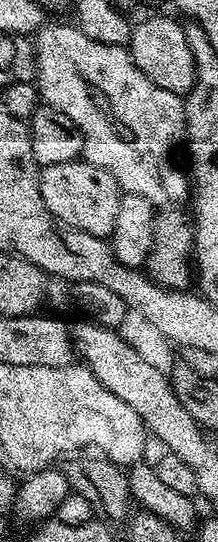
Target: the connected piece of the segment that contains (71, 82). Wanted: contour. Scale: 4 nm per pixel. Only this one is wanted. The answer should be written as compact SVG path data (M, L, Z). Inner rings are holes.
M49 24L37 29L32 41L37 55L35 87L46 105L71 118L81 132L83 158L99 170L107 170L111 178L121 187L122 193L139 194L154 206L177 206L190 195L190 177L173 161L173 151L182 147L185 134L185 101L163 86L155 86L131 58L128 47L107 46L87 38L83 30L69 24Z

